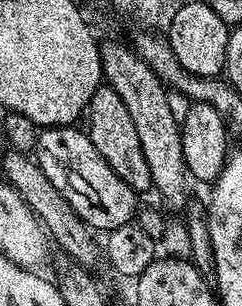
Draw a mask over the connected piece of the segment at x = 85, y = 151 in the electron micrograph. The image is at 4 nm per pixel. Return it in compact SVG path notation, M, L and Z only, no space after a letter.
M52 125L44 128L35 145L33 156L38 161L41 171L45 171L49 183L69 199L69 207L81 215L81 219L91 226L92 230L110 231L122 225L132 224L137 213L135 205L136 190L125 183L101 159L101 151L93 147L90 136L82 128L69 125Z

